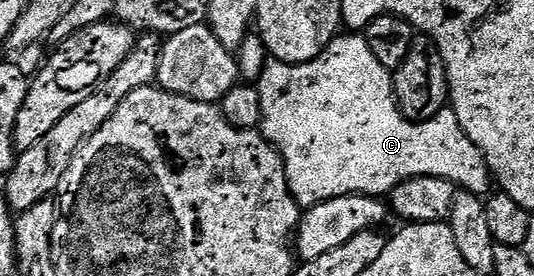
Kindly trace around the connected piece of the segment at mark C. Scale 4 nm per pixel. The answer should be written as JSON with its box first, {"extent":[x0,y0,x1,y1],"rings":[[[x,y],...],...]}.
{"extent":[257,35,493,210],"rings":[[[347,35],[351,36],[336,36],[317,59],[304,64],[286,64],[274,58],[268,59],[257,82],[262,110],[261,131],[283,157],[289,190],[295,201],[308,210],[342,196],[383,198],[397,185],[418,176],[439,176],[452,180],[473,195],[486,197],[492,191],[491,184],[493,188],[491,170],[483,151],[465,134],[454,108],[444,108],[423,124],[404,118],[395,100],[392,73],[377,62],[377,54],[369,50],[366,35]]]}

